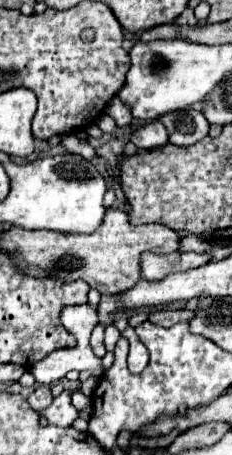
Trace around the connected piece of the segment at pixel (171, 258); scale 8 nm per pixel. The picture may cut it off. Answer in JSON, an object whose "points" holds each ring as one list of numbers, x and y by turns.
{"points":[[147,252,141,258,141,276,147,280,161,280,171,272,183,272,183,270,199,268,205,262,209,262,207,254,195,254,195,252,153,254,153,252]]}

